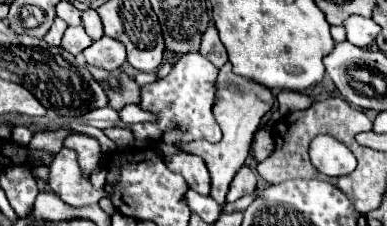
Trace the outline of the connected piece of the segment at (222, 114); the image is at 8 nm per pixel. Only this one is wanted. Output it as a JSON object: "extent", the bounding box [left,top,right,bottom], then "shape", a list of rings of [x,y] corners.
{"extent":[181,63,273,205],"shape":[[[225,63],[219,69],[217,81],[215,81],[215,105],[213,105],[213,115],[215,121],[219,123],[223,131],[223,139],[217,145],[211,145],[207,141],[195,141],[181,145],[183,151],[189,151],[193,155],[203,157],[207,163],[207,169],[211,173],[211,197],[219,203],[225,205],[225,195],[229,191],[229,183],[235,177],[235,173],[243,167],[249,147],[253,141],[255,131],[259,129],[259,123],[265,113],[273,109],[273,93],[267,87],[259,87],[259,83],[253,83],[249,79],[243,79],[231,71],[231,65]]]}

